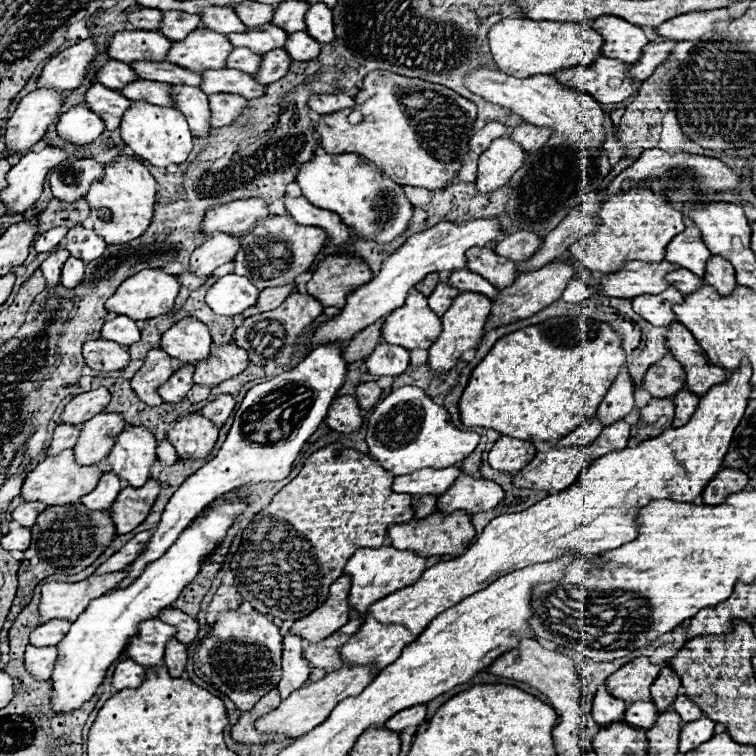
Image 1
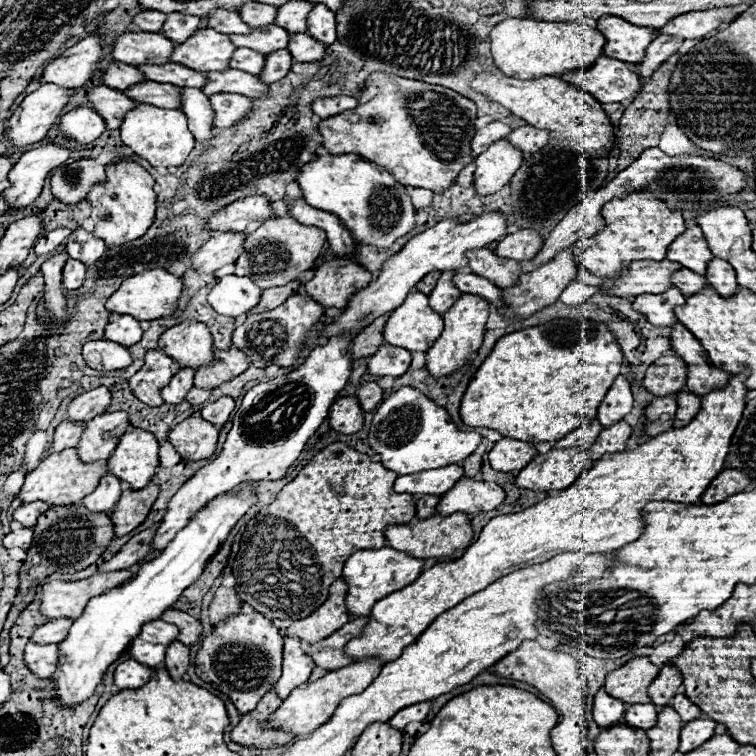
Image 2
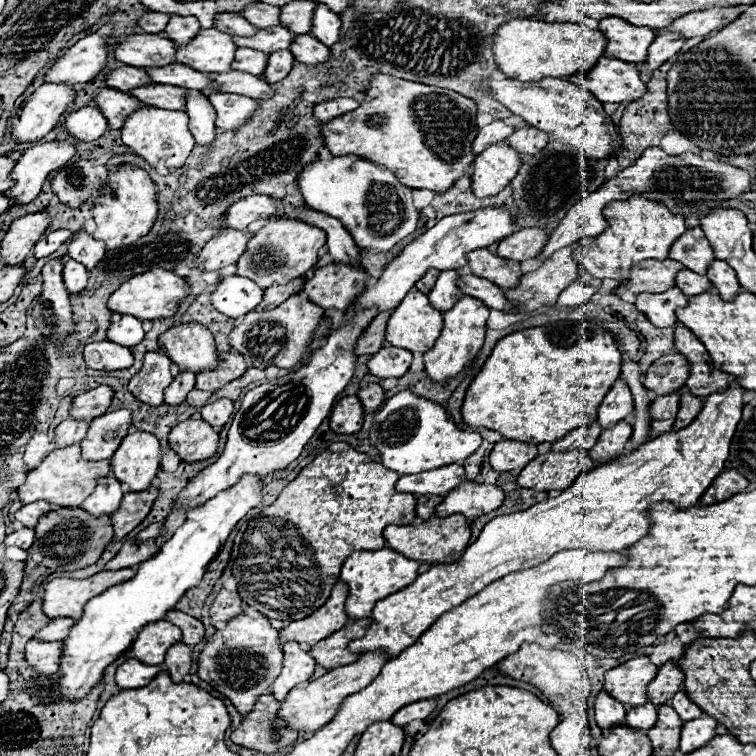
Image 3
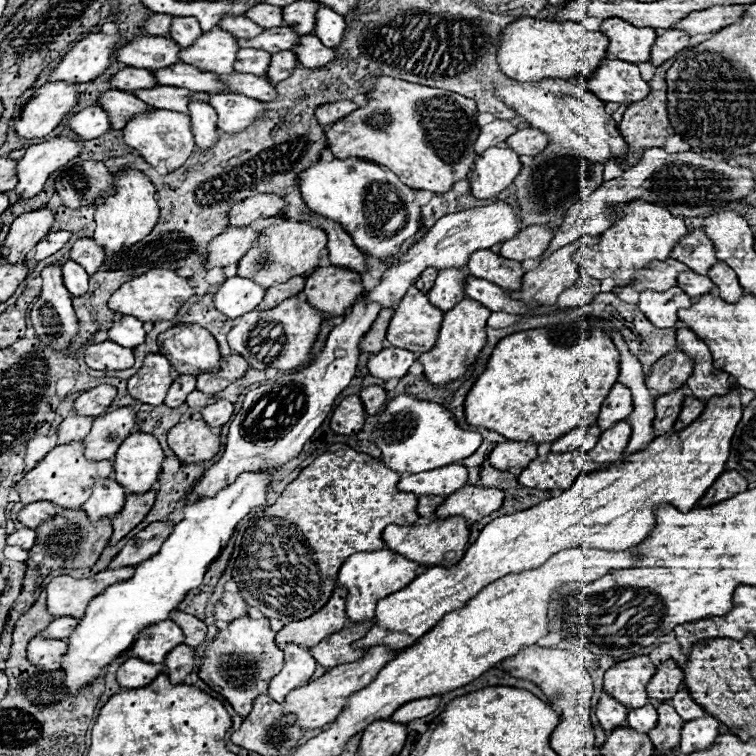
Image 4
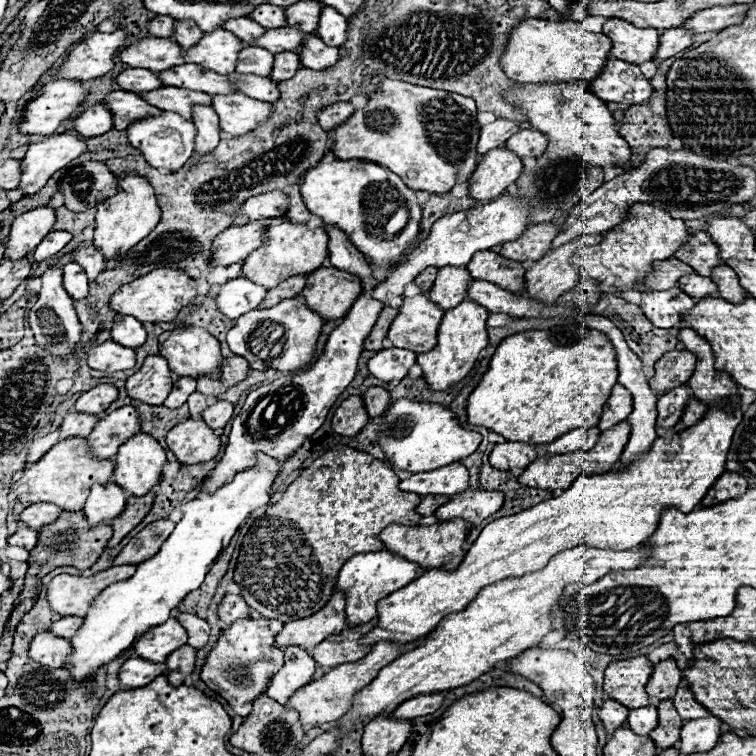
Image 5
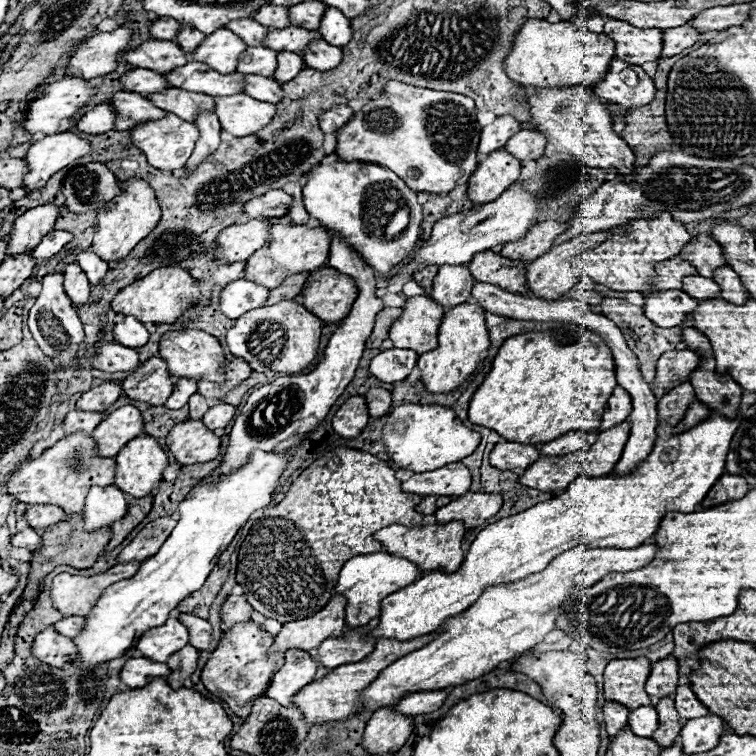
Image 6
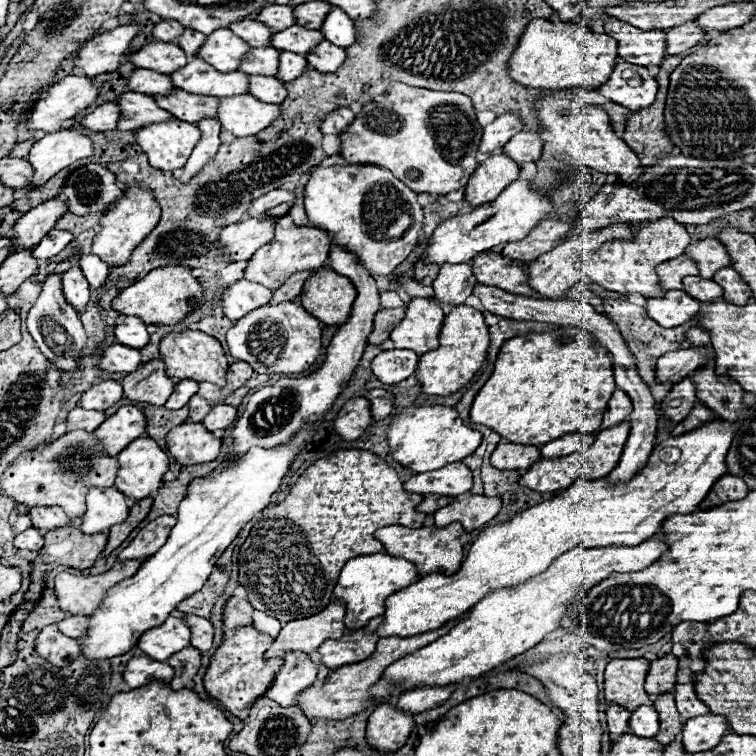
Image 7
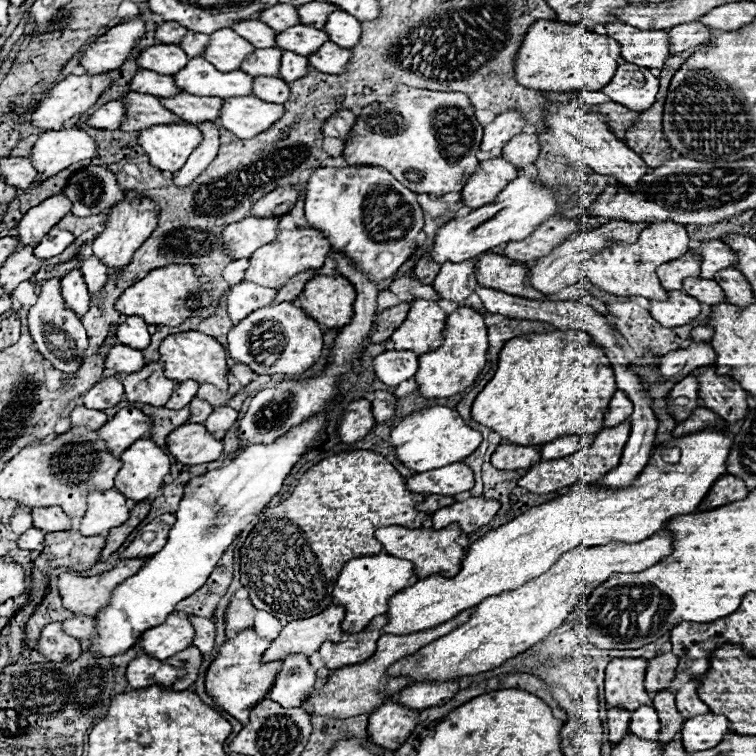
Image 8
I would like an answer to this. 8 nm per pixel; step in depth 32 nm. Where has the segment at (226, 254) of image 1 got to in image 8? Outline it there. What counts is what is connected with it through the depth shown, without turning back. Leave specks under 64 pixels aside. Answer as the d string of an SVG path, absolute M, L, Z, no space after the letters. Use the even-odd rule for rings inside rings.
M244 218L240 222L228 224L222 232L224 252L232 260L250 258L262 244L276 240L276 228L280 218Z

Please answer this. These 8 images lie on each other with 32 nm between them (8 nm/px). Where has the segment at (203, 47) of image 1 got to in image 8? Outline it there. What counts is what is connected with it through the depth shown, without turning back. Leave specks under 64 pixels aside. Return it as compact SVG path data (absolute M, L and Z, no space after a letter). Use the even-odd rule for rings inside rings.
M220 28L210 34L210 42L204 48L202 58L206 58L220 72L234 72L240 68L244 58L254 50L254 46L230 28Z

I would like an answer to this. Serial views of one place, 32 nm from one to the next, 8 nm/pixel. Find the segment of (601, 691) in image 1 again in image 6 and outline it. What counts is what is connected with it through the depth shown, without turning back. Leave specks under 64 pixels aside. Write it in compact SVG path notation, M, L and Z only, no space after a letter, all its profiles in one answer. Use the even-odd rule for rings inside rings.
M606 700L604 708L602 708L602 716L604 716L604 724L606 724L606 732L608 736L616 736L618 730L626 728L626 720L628 720L630 710L622 708L622 704L610 704L610 700Z

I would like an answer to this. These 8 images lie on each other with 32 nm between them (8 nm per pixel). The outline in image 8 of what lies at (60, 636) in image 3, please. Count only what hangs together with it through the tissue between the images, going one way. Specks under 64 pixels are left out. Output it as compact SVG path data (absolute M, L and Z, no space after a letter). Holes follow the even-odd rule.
M74 616L62 622L62 628L68 636L74 636L78 640L88 640L94 634L94 622L90 616Z

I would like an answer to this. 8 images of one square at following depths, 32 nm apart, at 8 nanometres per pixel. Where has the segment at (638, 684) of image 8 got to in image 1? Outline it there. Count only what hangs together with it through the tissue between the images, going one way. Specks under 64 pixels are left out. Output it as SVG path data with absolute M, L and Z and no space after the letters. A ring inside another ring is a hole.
M646 656L636 658L616 670L612 676L606 680L606 688L612 696L632 704L636 700L646 700L650 702L650 686L658 678L662 666L652 664Z

